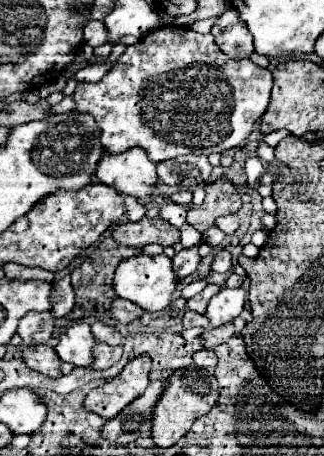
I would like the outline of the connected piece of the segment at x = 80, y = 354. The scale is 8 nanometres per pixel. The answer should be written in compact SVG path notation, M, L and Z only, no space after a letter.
M74 321L60 335L56 353L60 355L62 361L72 363L74 367L90 367L90 361L94 359L92 355L94 345L96 341L90 333L90 325L84 321Z

